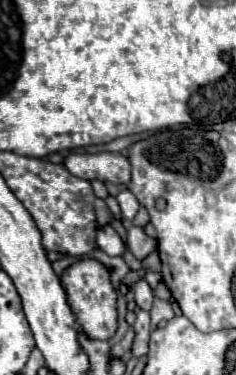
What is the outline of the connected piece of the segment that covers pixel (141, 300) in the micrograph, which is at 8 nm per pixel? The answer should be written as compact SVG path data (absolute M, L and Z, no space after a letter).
M140 278L140 280L134 284L134 300L136 300L136 306L142 308L142 310L150 310L150 308L152 308L154 292L152 292L152 288L148 286L148 282L146 282L144 278Z

